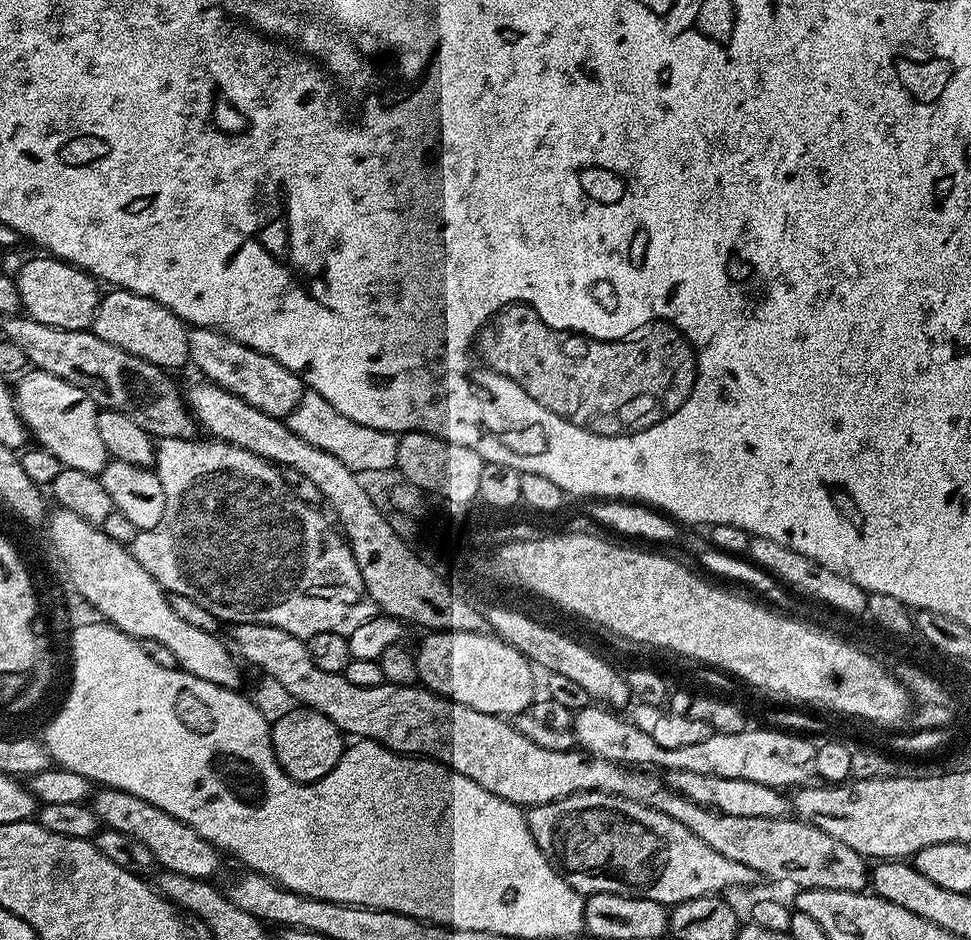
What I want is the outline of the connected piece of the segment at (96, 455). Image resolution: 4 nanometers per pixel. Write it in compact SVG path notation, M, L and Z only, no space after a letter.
M28 370L15 381L16 408L39 447L50 450L60 465L99 476L110 459L102 434L98 434L98 406L78 386L49 372Z

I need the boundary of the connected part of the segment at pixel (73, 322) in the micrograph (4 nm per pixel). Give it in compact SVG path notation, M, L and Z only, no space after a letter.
M40 254L37 260L26 261L20 272L15 273L15 277L23 311L31 319L71 332L91 329L102 295L102 288L96 277L89 276L84 269L77 268L74 264L57 260L48 254Z

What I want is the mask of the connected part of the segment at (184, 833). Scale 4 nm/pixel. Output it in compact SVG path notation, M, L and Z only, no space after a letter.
M104 786L91 797L90 807L103 827L138 838L138 842L142 842L142 846L146 846L150 854L154 854L156 864L163 871L186 874L186 878L195 880L211 881L212 875L220 868L222 856L213 844L206 842L206 838L198 835L186 822L146 802L146 798L138 798L120 788Z

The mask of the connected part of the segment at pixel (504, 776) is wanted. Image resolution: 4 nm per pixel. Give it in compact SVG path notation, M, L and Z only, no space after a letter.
M233 624L230 631L240 647L238 656L245 665L253 664L260 672L265 672L282 691L288 696L293 696L297 705L318 710L322 718L330 718L334 726L340 728L341 733L361 740L373 740L391 752L411 754L416 758L431 758L437 764L445 764L453 772L470 778L470 782L478 782L482 790L490 790L498 798L511 804L519 804L521 809L527 810L554 802L570 794L579 792L605 792L621 796L644 804L648 808L658 810L674 822L682 822L686 830L690 830L712 852L722 854L722 858L730 858L730 862L738 862L742 866L750 866L761 877L769 876L772 880L785 880L788 884L796 884L801 888L825 888L826 890L846 890L847 892L863 892L870 884L870 868L865 857L859 856L846 842L838 842L838 838L830 838L826 830L818 830L818 826L808 824L805 820L793 818L791 815L778 818L734 818L734 814L722 814L711 808L703 808L690 802L679 792L672 791L665 783L644 770L629 770L627 767L615 764L592 756L583 750L559 752L558 750L545 750L518 734L518 730L507 719L482 714L482 710L470 710L470 706L462 706L444 696L437 696L423 686L405 686L403 684L389 684L387 682L378 686L354 686L338 672L318 670L308 653L307 643L294 634L286 634L286 630L278 630L278 626L265 624Z

